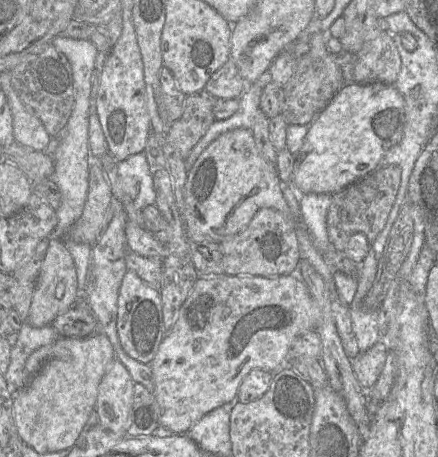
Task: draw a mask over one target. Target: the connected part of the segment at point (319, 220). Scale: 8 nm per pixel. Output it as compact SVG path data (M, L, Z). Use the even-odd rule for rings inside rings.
M305 193L300 201L303 221L311 233L314 247L319 252L330 252L332 248L326 225L331 200L332 194Z

